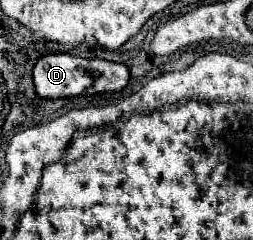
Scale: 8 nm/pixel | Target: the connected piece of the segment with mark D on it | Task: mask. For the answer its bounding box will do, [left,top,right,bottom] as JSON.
[34,53,128,97]

